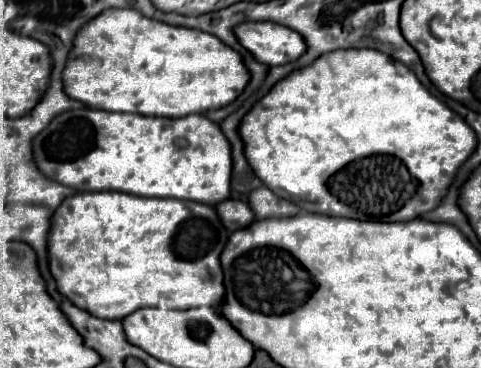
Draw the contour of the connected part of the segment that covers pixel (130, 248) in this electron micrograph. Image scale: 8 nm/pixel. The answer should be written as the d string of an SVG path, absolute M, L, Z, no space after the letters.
M119 191L79 192L65 198L51 218L47 240L49 268L57 290L77 308L103 320L123 320L139 308L175 308L197 306L217 308L223 302L221 250L227 230L219 222L213 206L185 202L175 198L141 198Z

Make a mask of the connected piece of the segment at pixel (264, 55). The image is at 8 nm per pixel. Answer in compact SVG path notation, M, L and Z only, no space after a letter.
M245 22L233 28L239 44L265 66L297 60L307 48L299 32L275 22Z

